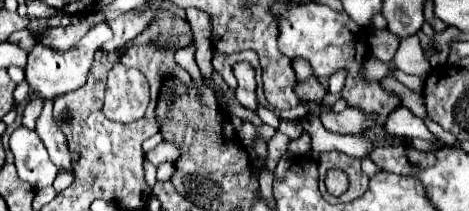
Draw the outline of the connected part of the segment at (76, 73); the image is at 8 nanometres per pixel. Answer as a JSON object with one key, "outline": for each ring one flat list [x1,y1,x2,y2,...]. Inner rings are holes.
{"outline":[[96,24,76,46,72,46,66,52,54,50,50,46,34,46,28,54,28,64,26,64,26,80,30,84,32,90,40,92,44,98,54,100,56,96,64,94,64,92,72,92,72,88,80,88,80,84,84,84,86,76,88,76,88,68,94,62,94,52,112,38,112,30,108,24]]}

